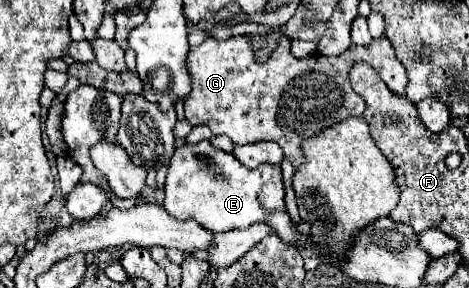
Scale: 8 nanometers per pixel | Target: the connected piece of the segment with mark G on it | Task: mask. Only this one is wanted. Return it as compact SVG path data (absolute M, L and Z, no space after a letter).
M235 35L225 41L209 37L193 47L187 57L193 89L185 97L185 119L193 127L207 125L213 135L225 135L237 145L275 141L297 169L303 163L299 147L305 139L347 117L363 115L365 101L355 95L349 81L353 63L363 61L377 67L388 88L405 95L407 75L387 37L373 39L371 45L365 47L351 45L337 57L315 53L305 59L295 59L289 45L289 39L281 37L279 47L271 51L267 61L255 59L255 47L245 35Z

